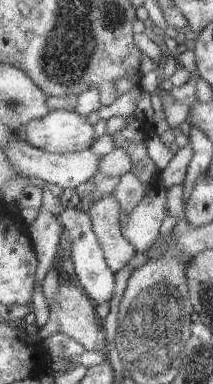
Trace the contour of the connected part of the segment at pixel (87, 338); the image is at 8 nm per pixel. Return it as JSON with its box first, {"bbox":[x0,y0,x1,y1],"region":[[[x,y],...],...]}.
{"bbox":[40,272,108,357],"region":[[[62,272],[58,289],[59,292],[50,305],[50,320],[42,329],[40,338],[43,339],[62,332],[80,342],[86,350],[101,351],[108,357],[108,341],[106,341],[108,335],[102,326],[102,320],[98,318],[96,302],[77,280],[65,276]]]}

